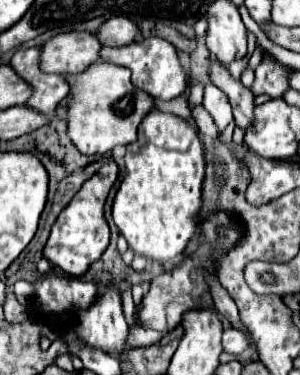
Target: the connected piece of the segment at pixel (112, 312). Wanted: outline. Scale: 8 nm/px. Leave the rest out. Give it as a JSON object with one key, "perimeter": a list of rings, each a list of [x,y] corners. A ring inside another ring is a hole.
{"perimeter":[[[113,284],[105,292],[99,292],[95,302],[77,316],[77,334],[89,346],[107,354],[121,354],[125,350],[127,332],[129,326],[121,310],[121,294]]]}

